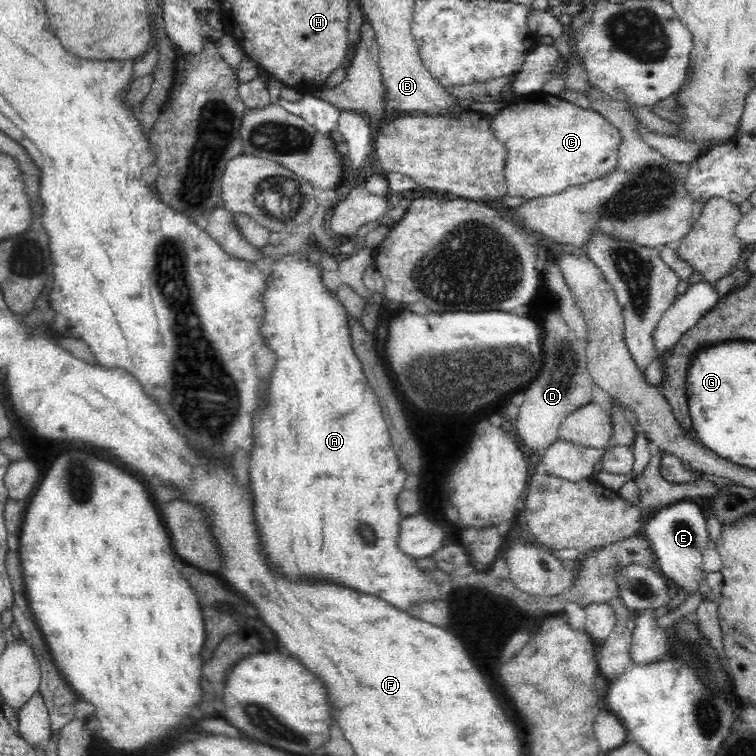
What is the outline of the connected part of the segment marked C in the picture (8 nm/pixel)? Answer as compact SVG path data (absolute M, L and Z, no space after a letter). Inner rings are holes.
M543 90L523 96L520 104L515 105L511 102L502 107L498 114L492 117L490 130L506 151L503 166L506 196L533 199L560 194L569 186L592 182L608 174L617 165L618 145L620 144L618 131L593 110L582 109L559 96L545 93Z

